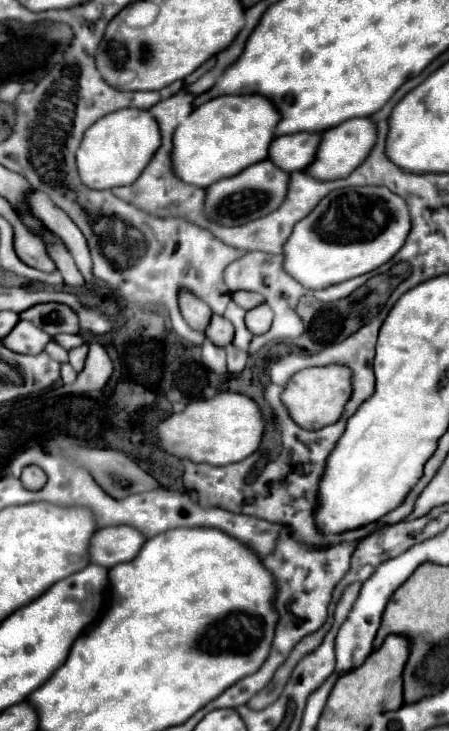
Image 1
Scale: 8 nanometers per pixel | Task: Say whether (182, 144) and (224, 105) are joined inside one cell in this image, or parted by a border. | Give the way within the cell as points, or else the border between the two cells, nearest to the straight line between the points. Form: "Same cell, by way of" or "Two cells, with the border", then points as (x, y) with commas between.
Same cell, by way of (189, 135)

